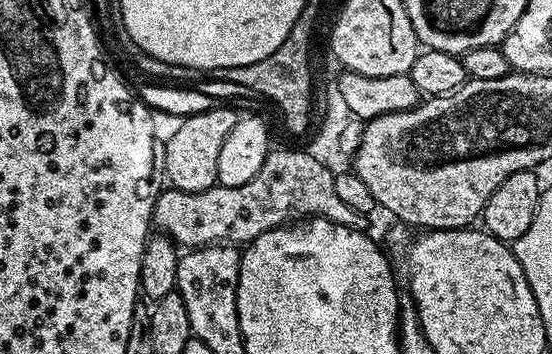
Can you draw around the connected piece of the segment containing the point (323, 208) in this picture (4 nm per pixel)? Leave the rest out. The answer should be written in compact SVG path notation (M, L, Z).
M271 149L258 175L244 185L217 184L196 193L163 189L156 197L153 225L184 248L219 242L247 244L262 232L309 217L330 220L344 227L365 229L367 217L354 212L339 199L334 187L335 173L325 168L317 155L307 152Z

